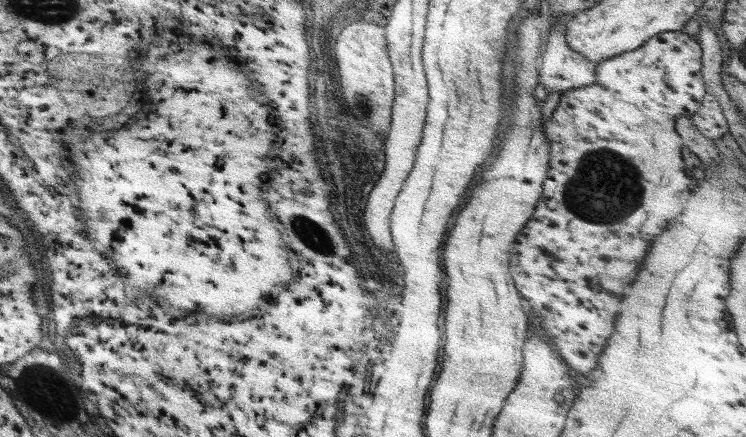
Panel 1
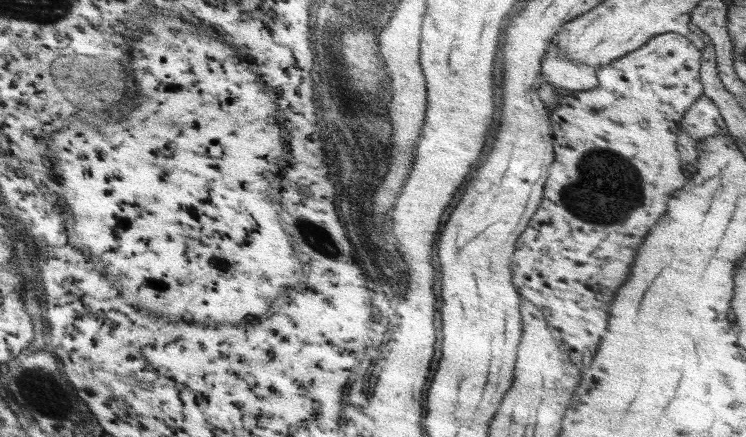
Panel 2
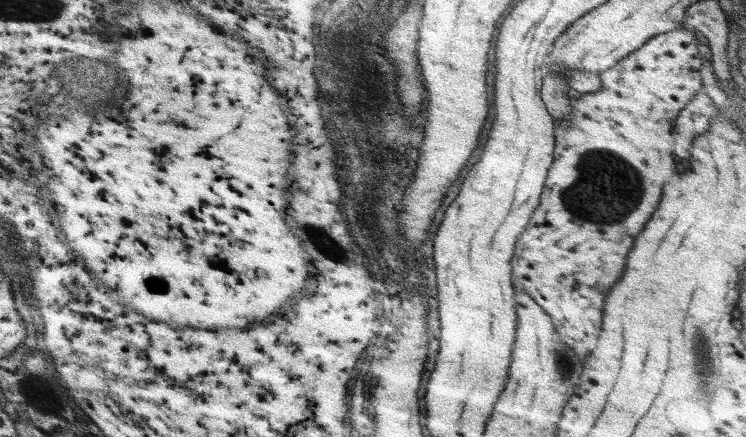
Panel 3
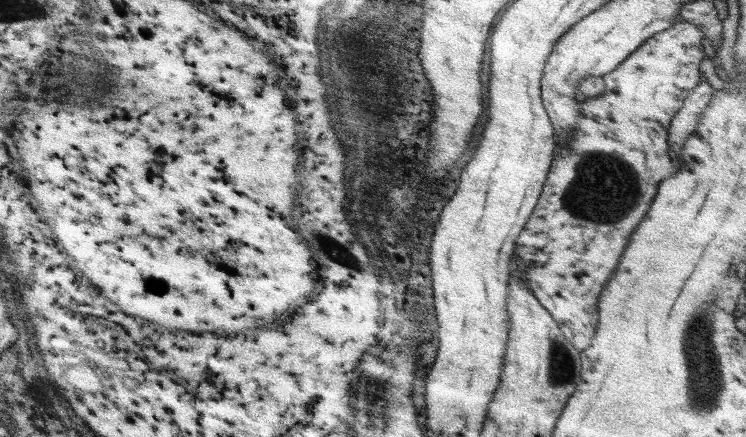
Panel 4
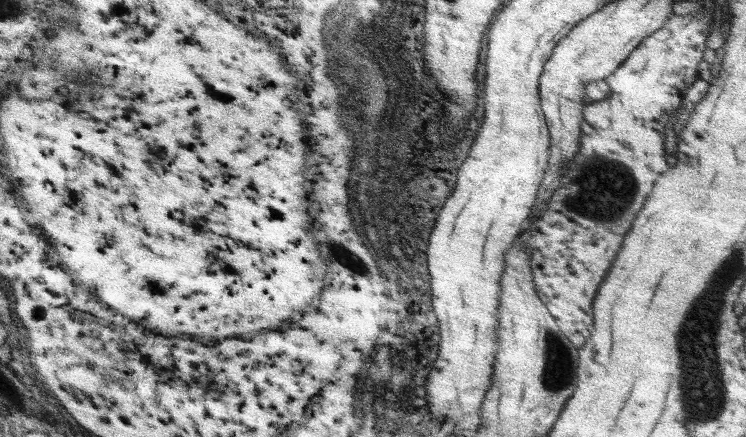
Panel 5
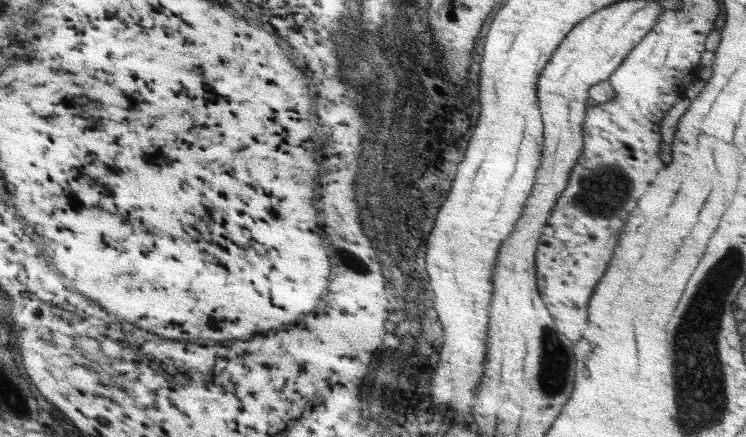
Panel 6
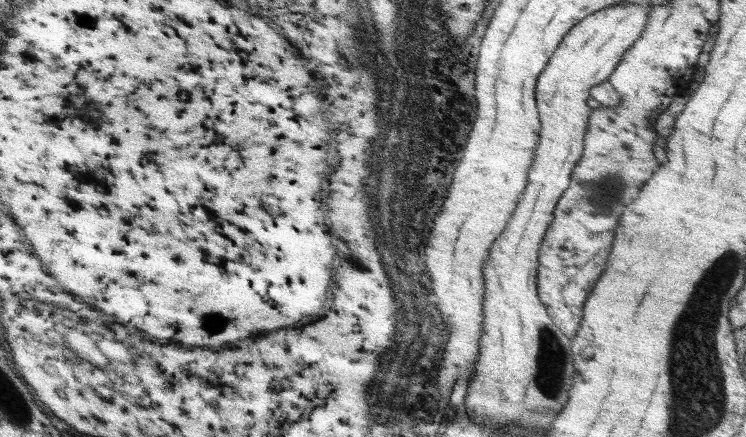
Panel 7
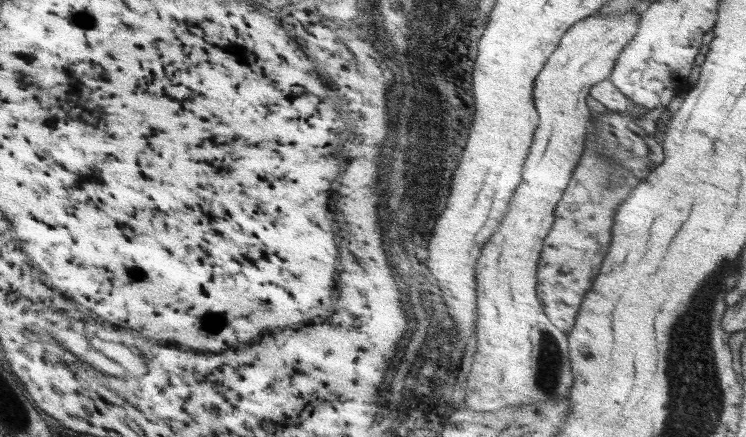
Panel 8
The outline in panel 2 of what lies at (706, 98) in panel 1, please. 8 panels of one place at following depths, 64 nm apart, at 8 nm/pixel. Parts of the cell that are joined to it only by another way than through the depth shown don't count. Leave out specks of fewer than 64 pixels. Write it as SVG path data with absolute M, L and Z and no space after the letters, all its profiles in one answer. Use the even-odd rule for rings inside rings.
M700 98L685 113L679 120L677 125L675 142L680 163L695 164L697 154L695 154L695 140L703 140L709 136L719 136L726 132L724 120L718 114L717 108L706 98Z

